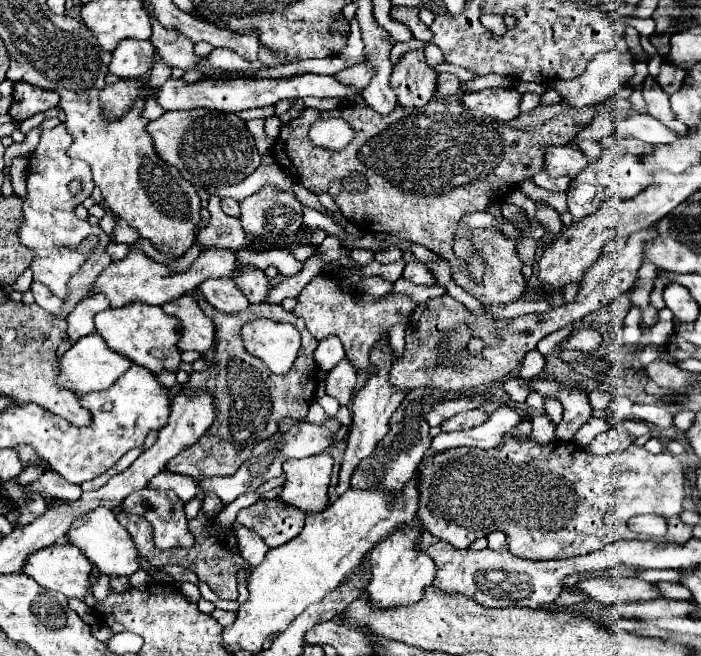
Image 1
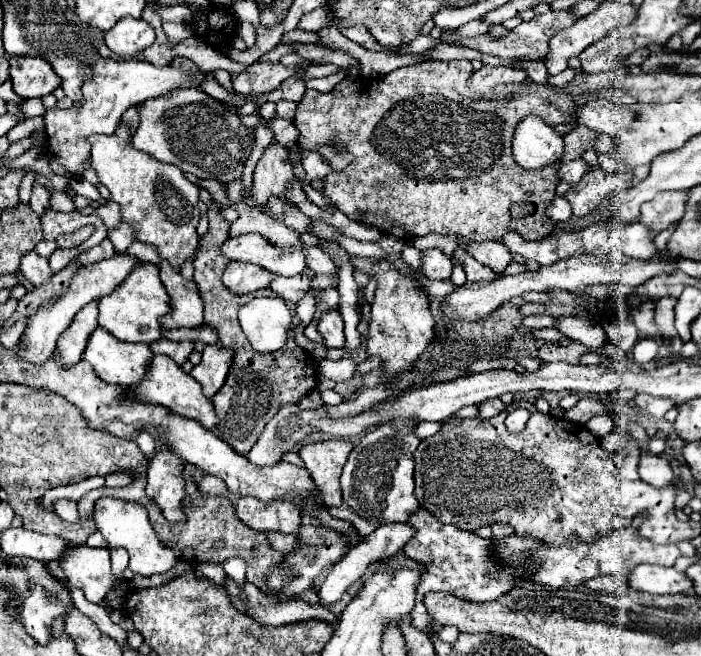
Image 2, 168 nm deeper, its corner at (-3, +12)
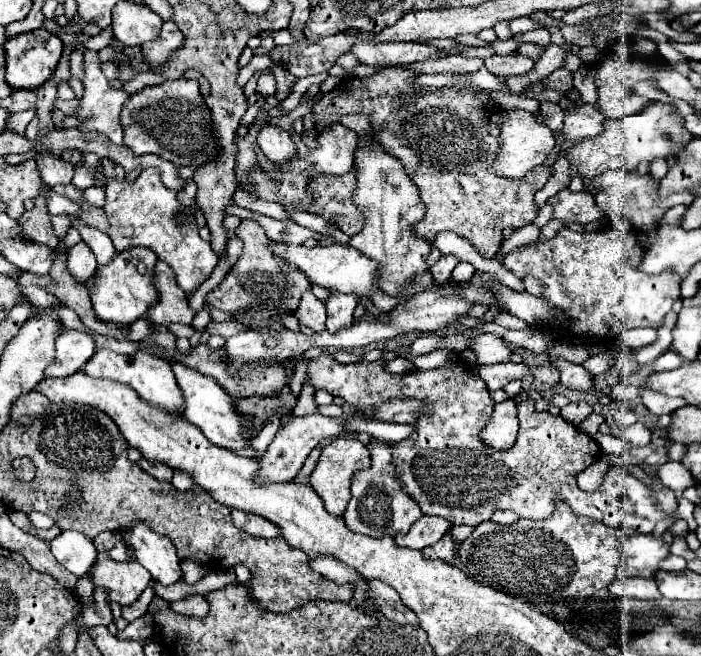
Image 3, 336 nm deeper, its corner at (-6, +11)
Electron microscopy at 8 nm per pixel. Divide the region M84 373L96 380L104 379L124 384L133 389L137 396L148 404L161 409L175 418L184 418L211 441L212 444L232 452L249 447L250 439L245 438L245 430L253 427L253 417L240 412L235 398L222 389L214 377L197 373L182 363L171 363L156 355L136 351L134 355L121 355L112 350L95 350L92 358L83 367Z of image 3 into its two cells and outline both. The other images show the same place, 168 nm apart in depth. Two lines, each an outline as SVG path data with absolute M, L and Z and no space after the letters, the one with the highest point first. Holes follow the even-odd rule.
M99 349L95 350L92 358L86 362L83 367L84 373L96 380L104 379L113 381L117 384L124 384L128 388L133 389L137 396L148 404L161 409L168 413L169 416L175 418L183 418L185 409L184 396L176 377L171 369L171 364L166 359L150 355L144 351L136 351L134 355L121 355L112 352L112 350Z
M171 363L171 369L184 396L184 420L196 425L197 429L200 429L200 432L208 438L208 441L218 447L230 449L232 452L249 447L250 439L245 438L245 430L253 427L253 417L236 408L235 398L228 395L214 377L197 373L195 369L182 363Z

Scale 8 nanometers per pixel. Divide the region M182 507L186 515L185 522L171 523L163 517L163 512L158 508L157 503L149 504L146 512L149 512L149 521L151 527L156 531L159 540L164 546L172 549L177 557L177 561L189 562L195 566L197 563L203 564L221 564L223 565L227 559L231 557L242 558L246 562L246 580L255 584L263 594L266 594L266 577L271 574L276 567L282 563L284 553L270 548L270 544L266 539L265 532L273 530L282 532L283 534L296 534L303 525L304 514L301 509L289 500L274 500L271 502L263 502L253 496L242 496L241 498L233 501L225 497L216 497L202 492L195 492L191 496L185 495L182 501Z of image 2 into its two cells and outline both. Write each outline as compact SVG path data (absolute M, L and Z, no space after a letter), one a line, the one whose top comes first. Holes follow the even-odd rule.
M197 491L191 496L184 496L182 507L186 521L177 523L168 522L157 503L149 504L146 509L151 527L162 544L172 549L177 561L189 562L193 566L203 562L223 565L231 557L242 558L246 562L246 580L266 594L266 577L282 563L284 553L270 548L265 532L258 532L243 524L235 513L234 501L225 497Z
M242 496L234 501L234 508L239 520L249 526L249 528L253 528L258 532L273 530L282 532L283 534L296 534L304 522L304 519L301 520L301 518L304 518L301 509L289 500L263 502L253 496Z

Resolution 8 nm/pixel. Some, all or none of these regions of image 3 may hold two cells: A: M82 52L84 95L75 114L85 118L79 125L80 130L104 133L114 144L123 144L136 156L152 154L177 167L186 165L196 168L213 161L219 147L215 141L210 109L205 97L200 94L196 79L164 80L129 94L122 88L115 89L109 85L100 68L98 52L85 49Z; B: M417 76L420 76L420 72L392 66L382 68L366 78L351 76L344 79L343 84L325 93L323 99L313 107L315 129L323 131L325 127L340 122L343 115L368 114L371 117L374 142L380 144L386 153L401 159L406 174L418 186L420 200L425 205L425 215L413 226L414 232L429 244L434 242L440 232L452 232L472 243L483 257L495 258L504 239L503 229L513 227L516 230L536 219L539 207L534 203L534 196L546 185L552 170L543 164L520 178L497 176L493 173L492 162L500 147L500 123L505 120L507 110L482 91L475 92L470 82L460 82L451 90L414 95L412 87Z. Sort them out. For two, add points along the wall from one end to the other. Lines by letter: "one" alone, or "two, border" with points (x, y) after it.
A: two, border (129, 94), (123, 102), (119, 117), (119, 125), (123, 131), (123, 143)
B: one

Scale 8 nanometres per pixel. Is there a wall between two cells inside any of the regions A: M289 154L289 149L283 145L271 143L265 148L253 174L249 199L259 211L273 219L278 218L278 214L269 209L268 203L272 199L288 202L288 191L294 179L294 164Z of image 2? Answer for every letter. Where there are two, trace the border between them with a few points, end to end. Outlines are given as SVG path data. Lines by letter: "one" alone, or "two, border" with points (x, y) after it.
A: one

